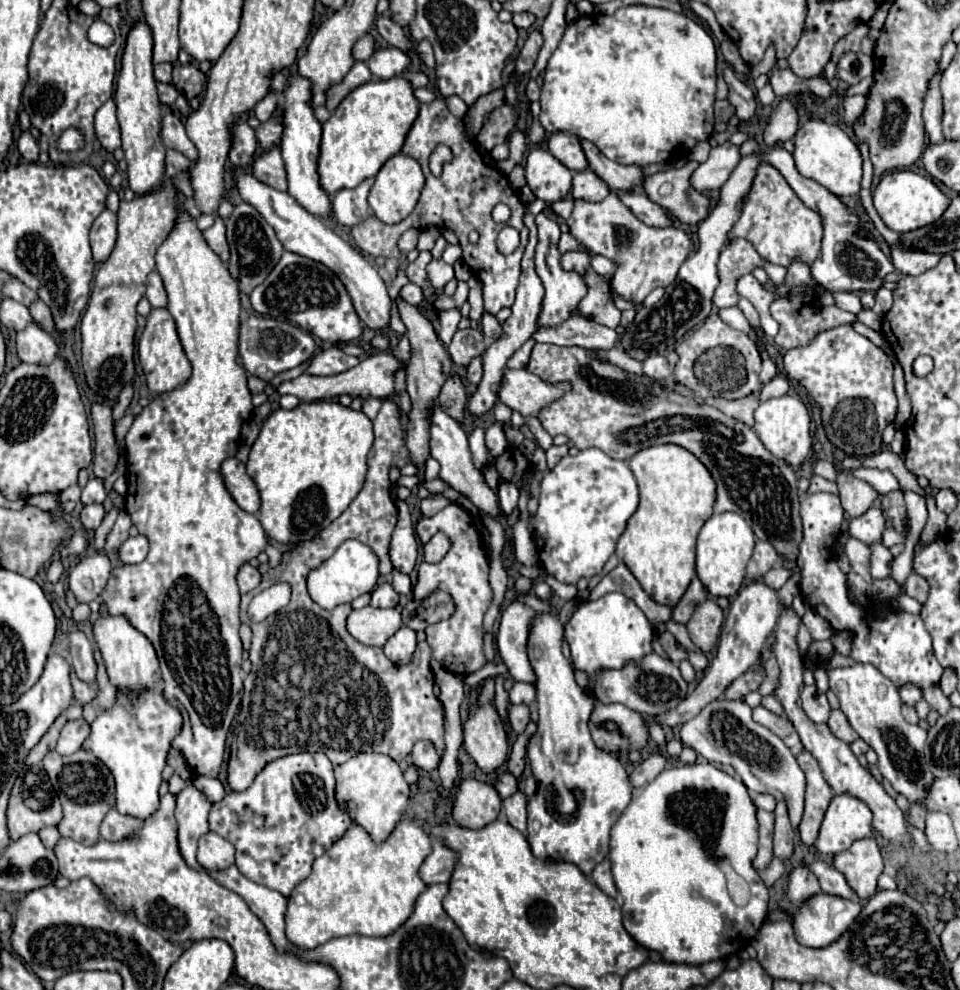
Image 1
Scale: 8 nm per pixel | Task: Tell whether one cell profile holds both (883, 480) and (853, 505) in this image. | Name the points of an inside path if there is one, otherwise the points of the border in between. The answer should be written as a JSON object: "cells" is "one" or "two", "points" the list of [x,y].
{"cells":"two","points":[[850,471],[850,474],[872,486],[878,492],[879,497]]}

